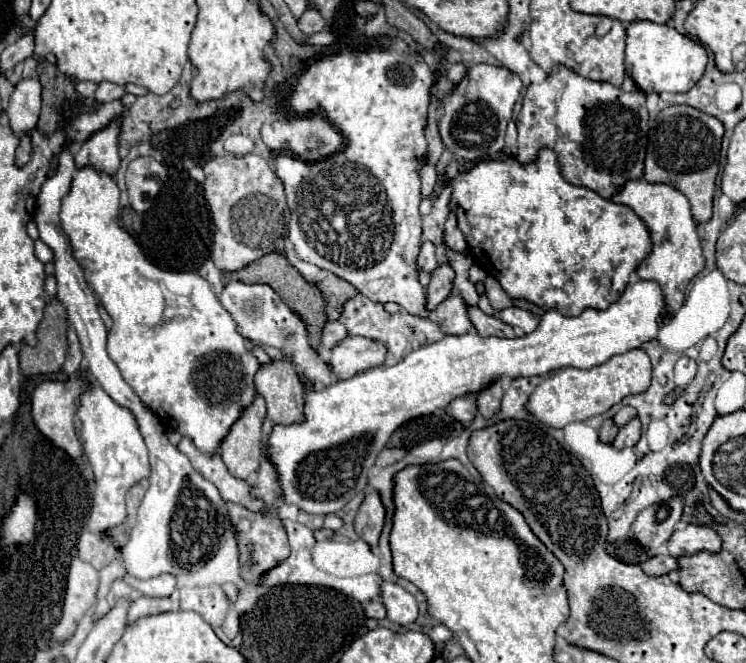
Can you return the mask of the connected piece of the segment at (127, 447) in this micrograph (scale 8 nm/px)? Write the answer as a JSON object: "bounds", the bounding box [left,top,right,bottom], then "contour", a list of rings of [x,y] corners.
{"bounds":[79,380,149,532],"contour":[[[91,380],[91,386],[81,394],[79,398],[79,418],[83,422],[81,426],[81,442],[83,442],[83,450],[89,458],[89,464],[93,468],[93,474],[95,474],[95,498],[93,498],[93,508],[91,508],[91,514],[89,514],[89,530],[91,532],[107,532],[109,528],[121,524],[127,516],[125,512],[125,494],[127,490],[137,484],[141,478],[147,478],[149,476],[149,460],[147,460],[147,446],[145,446],[145,440],[143,436],[139,434],[139,428],[137,428],[137,422],[135,418],[131,416],[131,412],[127,408],[121,408],[117,406],[105,392],[101,386],[97,386],[93,380]]]}

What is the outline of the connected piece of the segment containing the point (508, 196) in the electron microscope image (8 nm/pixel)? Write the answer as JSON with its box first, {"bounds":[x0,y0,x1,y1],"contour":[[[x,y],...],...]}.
{"bounds":[449,148,651,316],"contour":[[[541,148],[537,152],[537,158],[529,164],[521,164],[515,158],[505,158],[505,160],[487,160],[487,162],[479,162],[477,166],[473,166],[467,172],[459,172],[455,176],[455,180],[451,182],[453,190],[451,190],[451,200],[449,200],[449,210],[455,214],[457,218],[457,226],[463,232],[469,252],[475,260],[475,264],[479,264],[489,276],[493,276],[501,288],[511,296],[511,298],[523,298],[531,304],[537,304],[543,310],[559,310],[563,316],[579,316],[585,308],[595,308],[595,310],[607,310],[627,288],[631,272],[635,272],[635,268],[649,256],[651,252],[651,236],[647,226],[643,224],[643,220],[625,204],[615,204],[611,200],[601,198],[597,192],[585,188],[585,186],[573,186],[569,184],[559,168],[557,156],[553,150],[549,148]]]}

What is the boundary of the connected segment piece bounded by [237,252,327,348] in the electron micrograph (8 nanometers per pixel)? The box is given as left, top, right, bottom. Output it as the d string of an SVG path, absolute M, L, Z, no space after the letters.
M271 252L271 254L263 256L261 260L255 260L247 268L239 270L237 278L245 284L269 284L269 286L273 286L279 292L279 296L285 300L285 304L305 320L307 332L309 332L309 344L313 348L321 346L323 324L327 322L325 298L315 284L307 284L307 280L303 280L303 276L299 276L299 272L295 272L295 268L291 268L291 264L287 264L287 258L283 256L283 252Z

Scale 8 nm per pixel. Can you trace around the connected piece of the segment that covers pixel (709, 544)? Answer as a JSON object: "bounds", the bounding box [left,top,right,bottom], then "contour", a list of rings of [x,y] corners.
{"bounds":[669,524,723,558],"contour":[[[687,524],[681,530],[673,532],[673,536],[669,540],[669,554],[673,558],[691,556],[701,550],[707,550],[711,554],[719,554],[721,546],[723,546],[723,540],[711,526]]]}

